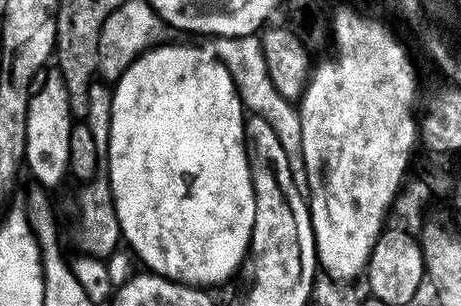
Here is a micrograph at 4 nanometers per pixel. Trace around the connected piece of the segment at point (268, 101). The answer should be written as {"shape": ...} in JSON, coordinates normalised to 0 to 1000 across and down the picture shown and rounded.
{"shape":[[[531,118],[510,131],[475,127],[473,144],[460,160],[462,180],[475,209],[484,209],[499,232],[499,252],[516,288],[516,317],[527,343],[549,376],[581,399],[581,412],[599,431],[599,451],[607,451],[607,477],[616,484],[616,503],[629,520],[633,549],[633,595],[642,595],[642,621],[657,634],[670,631],[672,598],[655,513],[655,382],[649,356],[601,301],[584,252],[581,203],[575,199],[570,134],[560,118]]]}

